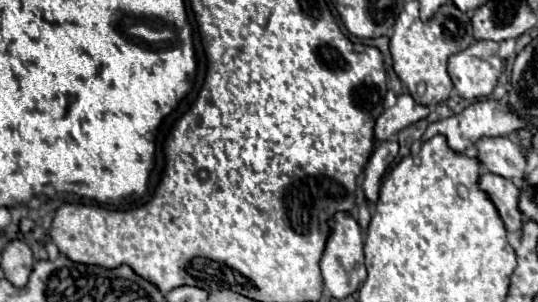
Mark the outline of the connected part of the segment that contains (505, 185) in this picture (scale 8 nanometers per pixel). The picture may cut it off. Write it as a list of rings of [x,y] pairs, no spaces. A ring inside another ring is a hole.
[[[482,173],[478,177],[478,187],[492,199],[500,219],[508,231],[514,231],[522,225],[522,213],[518,211],[518,189],[510,179],[504,179],[494,173]]]

